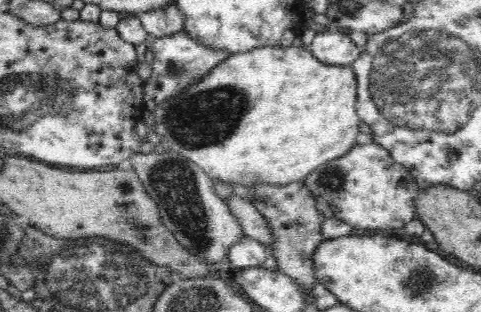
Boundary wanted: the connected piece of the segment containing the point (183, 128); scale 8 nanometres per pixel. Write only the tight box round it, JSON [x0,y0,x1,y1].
[151,45,363,190]

